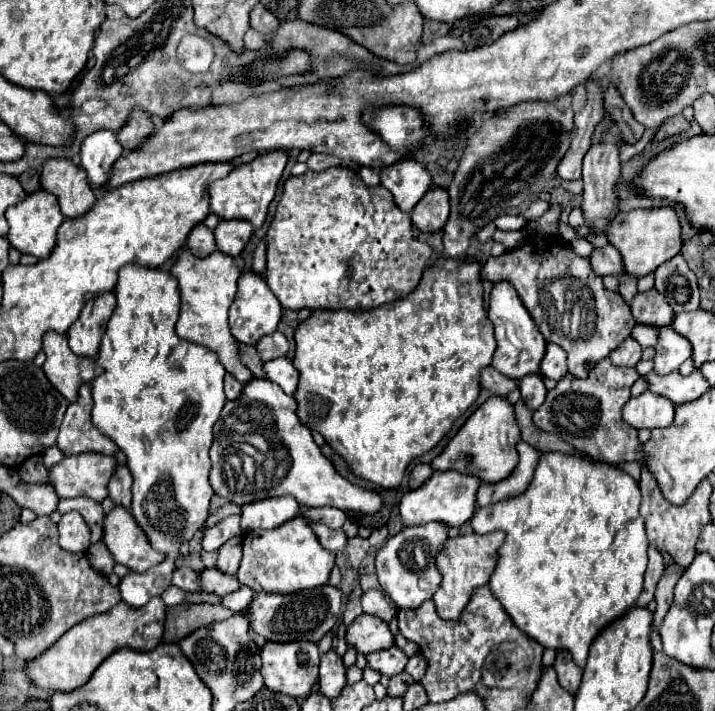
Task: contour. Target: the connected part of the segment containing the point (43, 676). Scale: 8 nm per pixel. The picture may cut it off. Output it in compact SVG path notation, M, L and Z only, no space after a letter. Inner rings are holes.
M153 597L147 605L133 609L127 603L119 601L107 613L89 617L79 625L71 627L43 657L29 663L27 677L41 689L49 691L73 691L89 681L93 671L107 659L115 649L131 647L137 651L151 651L163 641L165 631L165 603L161 597Z

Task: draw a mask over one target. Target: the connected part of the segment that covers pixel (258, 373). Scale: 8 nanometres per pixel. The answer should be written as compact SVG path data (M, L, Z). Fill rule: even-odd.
M239 343L237 349L239 349L239 359L241 359L241 363L243 363L245 367L249 367L255 377L263 377L261 359L259 359L259 355L257 355L257 349L255 349L253 345L245 345L245 343Z

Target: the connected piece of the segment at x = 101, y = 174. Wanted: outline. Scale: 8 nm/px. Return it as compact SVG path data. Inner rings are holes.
M95 131L81 143L81 165L87 171L93 189L99 189L107 179L107 169L121 157L123 147L117 143L111 131Z

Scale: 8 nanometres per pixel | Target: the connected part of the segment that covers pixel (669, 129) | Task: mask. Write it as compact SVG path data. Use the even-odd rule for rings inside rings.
M681 115L671 117L671 119L667 119L667 121L663 123L663 127L659 129L659 133L655 135L655 143L663 141L663 139L669 139L669 137L675 137L675 135L679 135L679 133L687 131L689 127L691 127L691 125L689 125L689 121L685 121Z

